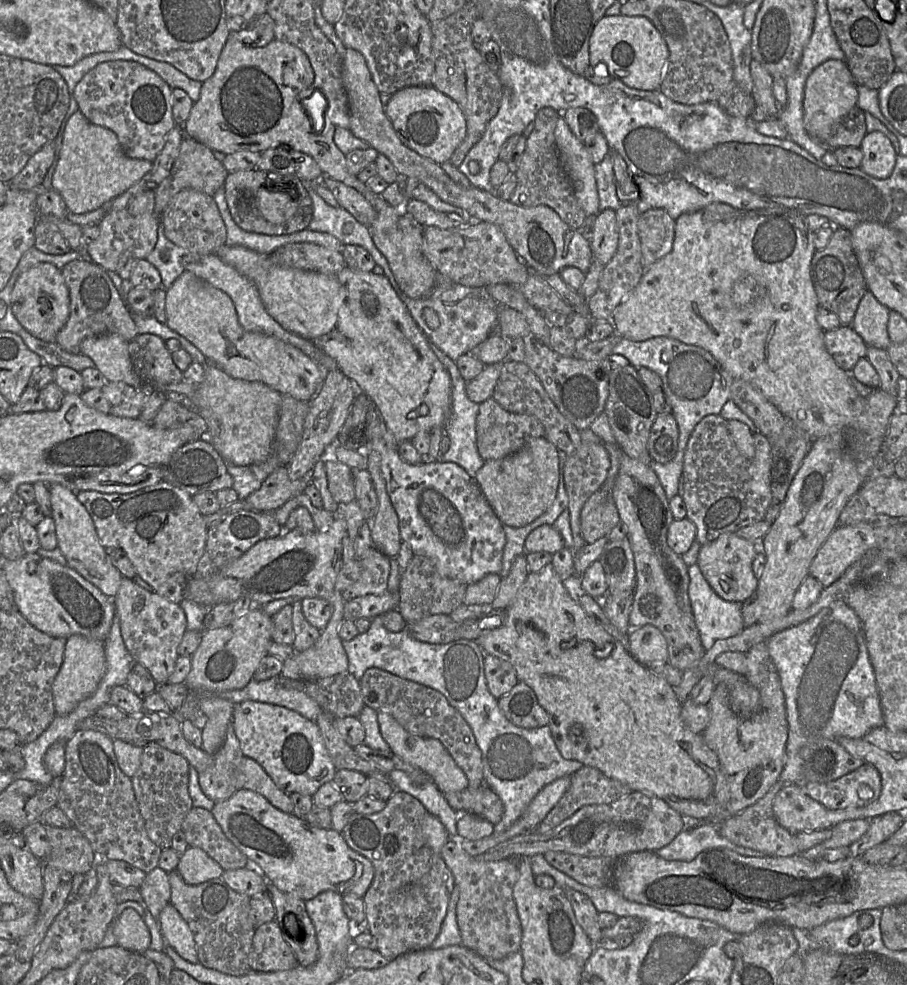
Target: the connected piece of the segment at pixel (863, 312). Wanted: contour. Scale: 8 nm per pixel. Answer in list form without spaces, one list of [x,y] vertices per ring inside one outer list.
[[[867,290],[858,304],[851,327],[867,346],[887,349],[891,343],[888,336],[889,312],[890,310]]]

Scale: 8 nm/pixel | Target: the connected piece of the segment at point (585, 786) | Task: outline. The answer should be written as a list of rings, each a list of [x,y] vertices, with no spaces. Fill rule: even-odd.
[[[582,766],[570,777],[568,790],[534,830],[536,833],[553,831],[584,806],[609,804],[632,792],[627,785],[589,766]]]

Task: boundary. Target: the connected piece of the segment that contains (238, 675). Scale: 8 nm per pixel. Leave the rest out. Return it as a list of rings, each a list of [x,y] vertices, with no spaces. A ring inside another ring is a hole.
[[[262,606],[249,610],[228,626],[203,630],[201,643],[191,656],[192,667],[184,683],[189,692],[214,696],[244,688],[253,679],[262,659],[268,655],[272,631],[272,617],[264,612]]]

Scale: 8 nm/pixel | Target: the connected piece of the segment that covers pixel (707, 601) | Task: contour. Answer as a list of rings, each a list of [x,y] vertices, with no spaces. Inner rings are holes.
[[[697,564],[688,567],[689,599],[695,623],[700,634],[703,648],[708,651],[718,640],[739,635],[745,628],[742,617],[742,604],[721,599],[710,587]]]

